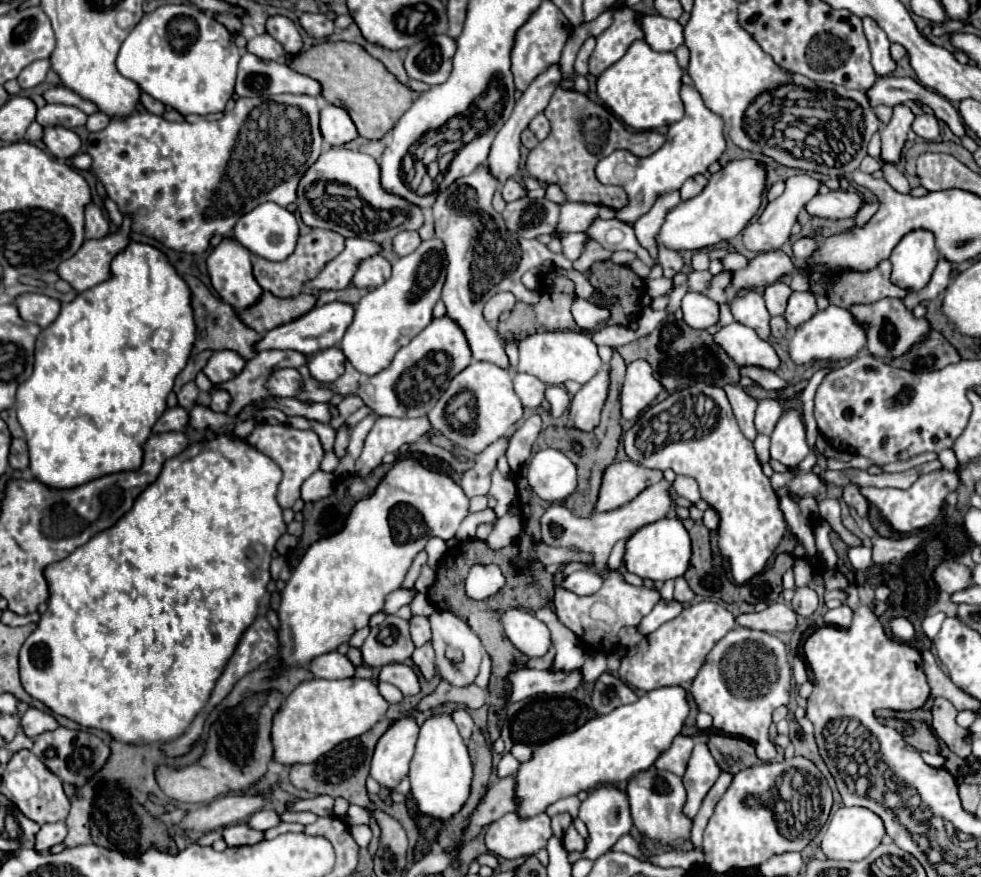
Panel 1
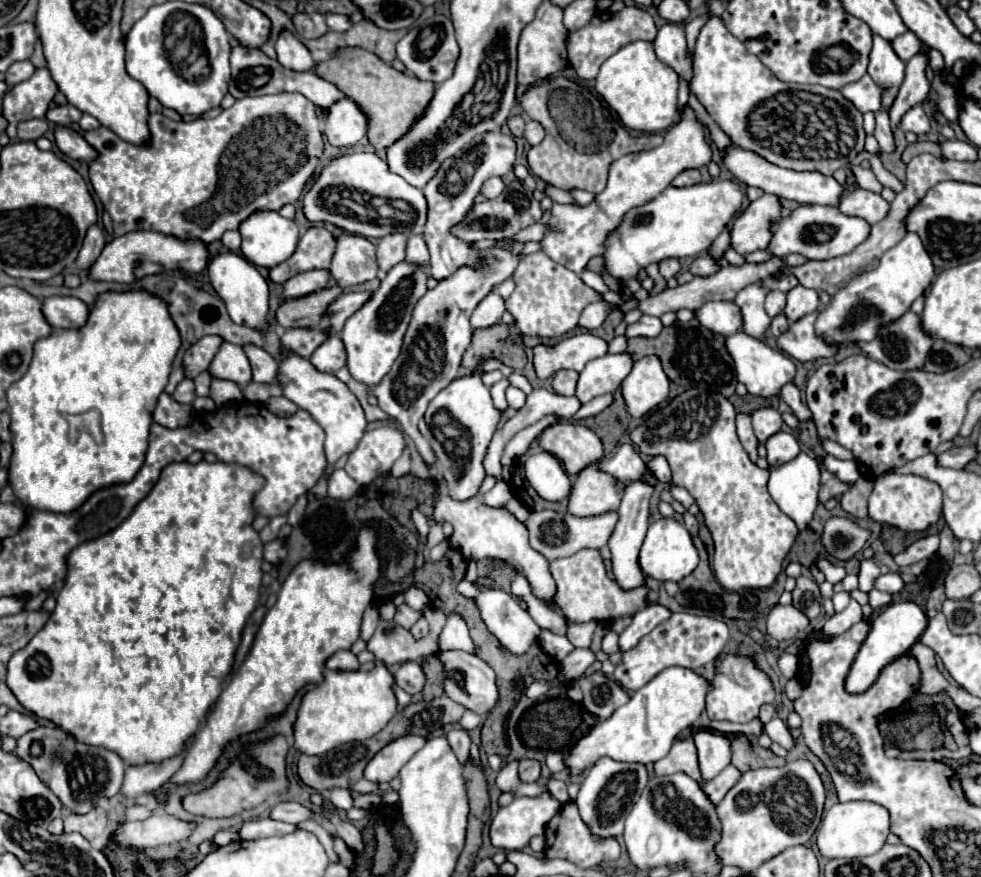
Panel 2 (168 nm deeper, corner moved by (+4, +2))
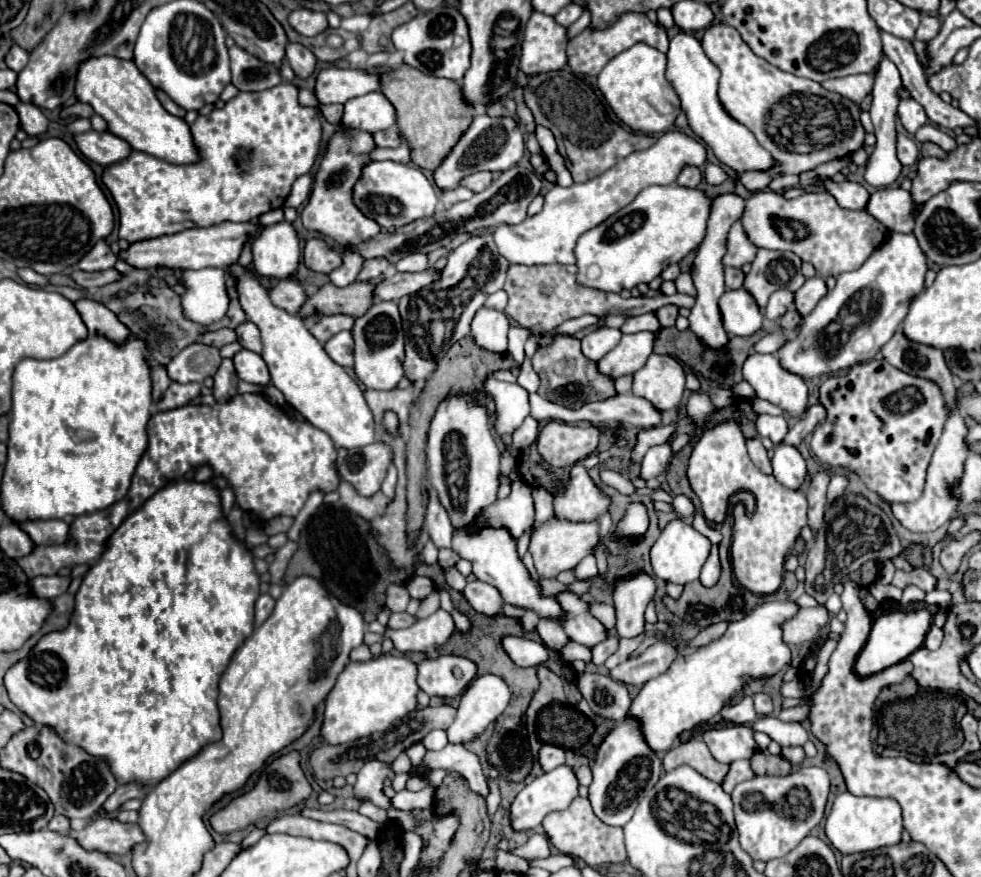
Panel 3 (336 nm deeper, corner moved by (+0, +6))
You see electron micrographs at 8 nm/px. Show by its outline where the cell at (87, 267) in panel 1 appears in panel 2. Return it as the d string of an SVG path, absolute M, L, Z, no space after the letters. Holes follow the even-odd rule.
M137 230L129 232L125 236L115 238L109 242L99 260L95 262L95 268L89 268L91 280L107 280L107 282L135 282L143 276L149 274L159 274L159 272L169 272L169 270L185 270L191 274L197 274L205 270L209 262L209 248L203 240L191 238L191 240L181 240L163 232L147 232L147 230Z

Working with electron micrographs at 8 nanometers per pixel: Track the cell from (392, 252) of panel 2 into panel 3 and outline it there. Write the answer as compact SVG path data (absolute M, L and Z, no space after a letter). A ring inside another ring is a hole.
M371 258L371 260L365 260L363 264L363 270L359 274L359 280L375 280L377 276L381 276L387 268L389 268L389 260L383 260L383 258Z

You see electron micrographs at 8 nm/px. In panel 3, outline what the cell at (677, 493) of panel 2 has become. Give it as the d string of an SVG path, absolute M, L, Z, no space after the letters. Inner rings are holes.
M683 494L675 496L673 506L675 506L675 512L677 512L679 516L691 516L691 514L693 514L693 510L695 510L693 502L691 502L687 496L683 496Z

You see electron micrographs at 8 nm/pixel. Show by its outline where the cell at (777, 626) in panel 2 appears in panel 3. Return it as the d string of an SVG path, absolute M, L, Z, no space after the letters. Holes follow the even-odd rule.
M823 606L801 608L791 620L787 620L787 624L783 624L783 642L799 646L807 640L813 640L827 620L829 614Z

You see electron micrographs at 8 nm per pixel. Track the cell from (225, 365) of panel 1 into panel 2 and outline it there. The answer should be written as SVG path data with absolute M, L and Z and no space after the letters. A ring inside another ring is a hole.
M223 342L223 348L219 348L215 360L211 362L209 372L213 378L231 380L237 382L239 386L251 382L251 366L243 348L229 342Z

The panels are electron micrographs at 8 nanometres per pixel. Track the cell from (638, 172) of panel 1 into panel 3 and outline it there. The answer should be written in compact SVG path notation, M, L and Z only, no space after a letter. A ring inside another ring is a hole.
M669 130L651 148L633 152L585 184L573 184L569 188L555 184L545 194L545 206L537 216L529 216L519 226L497 226L493 234L495 244L511 264L575 264L575 244L583 232L599 226L625 204L631 204L643 188L651 184L673 184L685 166L701 166L705 162L707 150L701 142L679 130Z

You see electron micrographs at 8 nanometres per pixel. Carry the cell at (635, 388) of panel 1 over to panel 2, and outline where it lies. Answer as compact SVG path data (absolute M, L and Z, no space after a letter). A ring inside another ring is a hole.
M645 356L635 362L631 376L623 382L623 398L633 418L641 418L669 398L669 378L657 356Z

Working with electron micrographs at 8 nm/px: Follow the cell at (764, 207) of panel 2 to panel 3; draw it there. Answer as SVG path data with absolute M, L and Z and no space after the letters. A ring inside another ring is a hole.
M739 218L729 230L727 254L723 256L723 264L741 268L743 264L753 262L755 252L757 252L757 248L755 248L755 244L751 244L751 240L747 240L747 232L743 232L743 222Z

